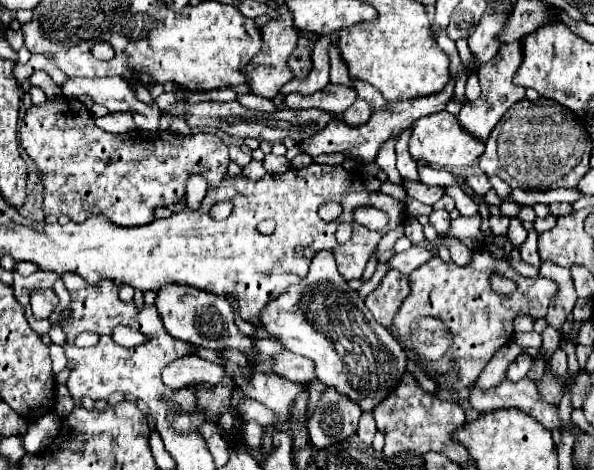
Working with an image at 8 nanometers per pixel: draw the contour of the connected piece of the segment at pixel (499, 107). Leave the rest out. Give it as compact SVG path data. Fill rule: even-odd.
M515 41L515 43L509 43L509 45L501 45L499 47L499 53L485 65L481 65L481 69L477 71L479 75L479 83L481 83L481 97L477 101L471 101L471 103L465 103L463 109L459 111L457 119L461 123L461 127L465 131L469 131L471 135L475 135L477 139L487 139L489 133L493 131L493 127L499 123L499 119L505 115L505 111L515 105L517 101L525 99L525 89L523 87L517 87L513 83L513 75L515 71L519 69L521 65L521 45Z

